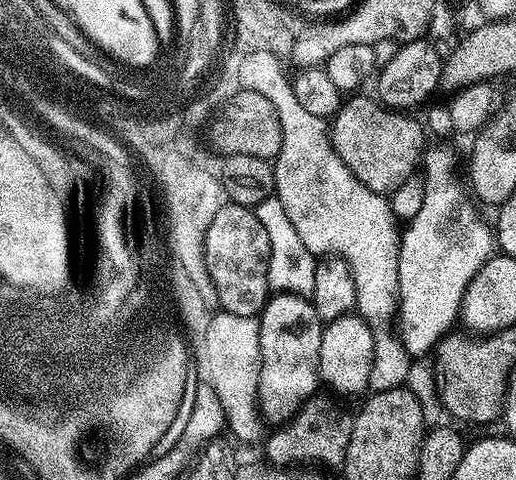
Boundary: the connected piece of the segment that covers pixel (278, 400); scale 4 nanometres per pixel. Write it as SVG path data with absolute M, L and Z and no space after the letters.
M285 292L267 298L258 318L262 372L258 385L260 413L267 423L281 424L307 400L315 397L320 386L318 353L324 323L309 297Z

